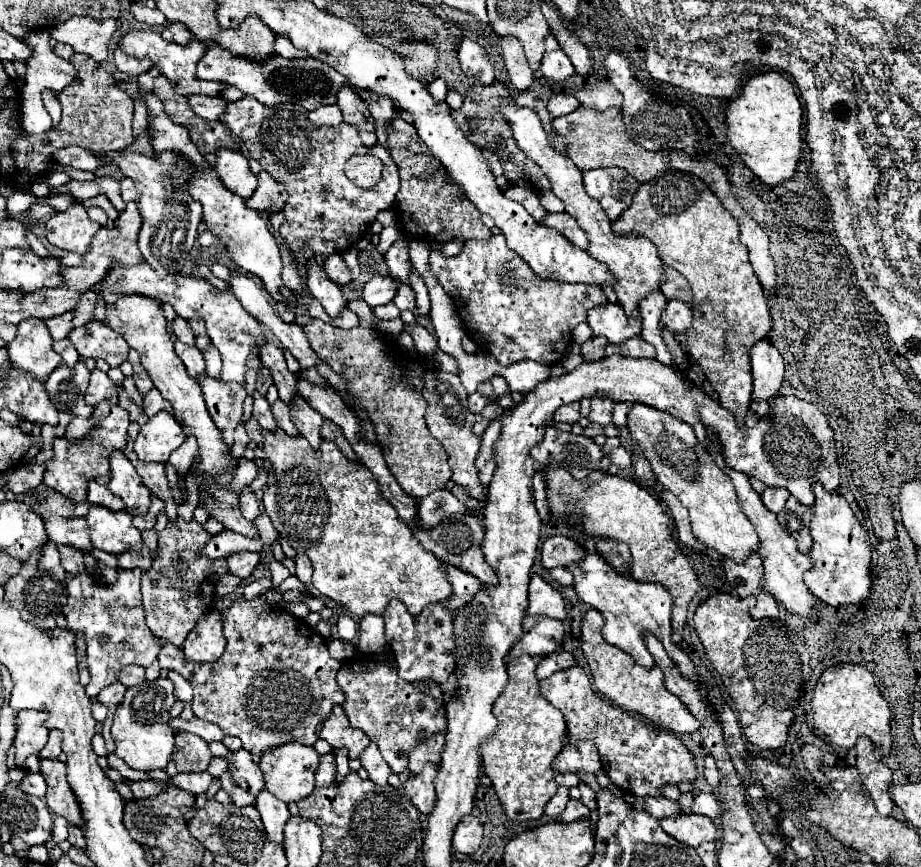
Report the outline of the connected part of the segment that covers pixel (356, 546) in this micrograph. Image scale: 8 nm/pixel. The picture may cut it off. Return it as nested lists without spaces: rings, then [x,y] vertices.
[[[277,400],[271,408],[273,408],[273,416],[275,416],[275,422],[277,422],[279,428],[277,428],[275,432],[265,432],[263,450],[265,450],[267,458],[271,460],[271,464],[273,464],[273,470],[275,470],[275,484],[271,484],[271,486],[265,488],[263,504],[265,504],[265,512],[269,514],[273,526],[275,526],[277,532],[281,534],[281,538],[287,540],[297,552],[305,552],[305,554],[311,558],[313,570],[315,570],[315,572],[313,572],[313,586],[315,586],[315,590],[321,592],[323,596],[329,596],[329,598],[341,602],[341,604],[353,614],[355,620],[361,620],[361,618],[367,616],[367,614],[383,614],[387,602],[393,600],[393,598],[401,600],[413,616],[419,616],[419,612],[423,612],[423,608],[427,608],[429,604],[447,600],[447,598],[451,596],[451,584],[449,584],[449,580],[447,580],[447,570],[441,566],[441,560],[439,560],[439,558],[435,558],[431,552],[427,552],[427,550],[413,538],[411,528],[409,528],[405,522],[401,522],[401,520],[397,518],[395,508],[381,496],[381,492],[379,492],[379,488],[377,488],[377,480],[373,478],[373,474],[369,472],[369,468],[365,468],[363,464],[357,464],[357,462],[349,462],[349,460],[341,454],[341,450],[337,448],[335,443],[326,439],[322,440],[319,452],[315,452],[315,450],[309,446],[309,442],[307,442],[307,440],[299,434],[299,430],[295,428],[295,424],[293,424],[293,420],[291,420],[291,406],[289,406],[289,404],[283,404],[283,400]]]

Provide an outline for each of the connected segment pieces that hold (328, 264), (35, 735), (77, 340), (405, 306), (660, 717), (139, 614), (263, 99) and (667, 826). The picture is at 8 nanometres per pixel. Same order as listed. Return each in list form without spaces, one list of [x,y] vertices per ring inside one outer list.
[[[341,254],[329,256],[329,258],[325,260],[325,264],[323,264],[323,270],[325,270],[325,274],[329,276],[329,280],[333,280],[333,282],[339,284],[339,286],[345,286],[345,284],[351,282],[351,272],[349,272],[347,264],[343,262]]]
[[[21,710],[17,712],[17,734],[15,734],[15,764],[21,768],[31,754],[39,754],[39,750],[47,744],[47,728],[43,726],[47,712],[37,710]]]
[[[93,320],[91,324],[73,328],[71,336],[67,336],[71,344],[77,348],[79,356],[103,358],[109,366],[121,366],[127,360],[129,346],[115,330],[107,328],[103,322]]]
[[[399,284],[397,288],[397,294],[393,298],[393,304],[399,308],[399,310],[415,310],[415,292],[409,284]]]
[[[593,608],[583,616],[583,626],[581,626],[581,648],[587,656],[587,662],[591,666],[593,682],[597,690],[607,696],[613,704],[617,704],[623,710],[629,710],[633,714],[639,714],[645,720],[655,720],[659,728],[675,732],[675,734],[691,734],[699,730],[699,720],[687,712],[685,704],[667,688],[663,688],[663,672],[655,668],[643,668],[635,662],[635,658],[627,652],[623,652],[617,646],[611,646],[609,642],[603,640],[601,636],[603,628],[603,614],[595,612]]]
[[[119,570],[115,584],[105,588],[95,586],[91,574],[69,576],[67,580],[67,606],[63,614],[67,618],[67,630],[83,636],[87,644],[87,668],[91,672],[91,682],[85,688],[89,696],[97,696],[105,686],[119,680],[119,672],[127,664],[151,666],[157,658],[159,644],[155,642],[151,630],[145,624],[145,610],[141,606],[141,570]]]
[[[219,46],[207,48],[207,52],[197,64],[197,74],[201,80],[217,80],[231,84],[239,88],[245,96],[251,96],[265,106],[289,102],[289,104],[299,104],[305,110],[315,110],[321,104],[335,104],[339,88],[347,84],[343,76],[339,76],[339,72],[335,72],[331,66],[315,58],[285,60],[277,54],[271,56],[271,60],[267,62],[251,62],[245,58],[233,58],[225,48]]]
[[[679,814],[671,818],[663,818],[661,828],[675,840],[693,848],[697,848],[703,842],[719,840],[719,830],[713,824],[713,820],[707,816],[699,816],[699,814],[689,814],[689,816]]]

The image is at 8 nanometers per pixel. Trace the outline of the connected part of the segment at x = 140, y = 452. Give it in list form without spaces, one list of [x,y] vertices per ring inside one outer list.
[[[161,410],[141,426],[135,438],[135,452],[143,462],[167,462],[169,454],[185,442],[185,432],[173,414]]]

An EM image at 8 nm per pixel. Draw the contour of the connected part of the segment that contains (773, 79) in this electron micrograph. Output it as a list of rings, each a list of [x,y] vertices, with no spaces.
[[[779,72],[753,76],[727,108],[727,136],[743,162],[769,186],[795,176],[803,152],[803,106],[795,86]]]

